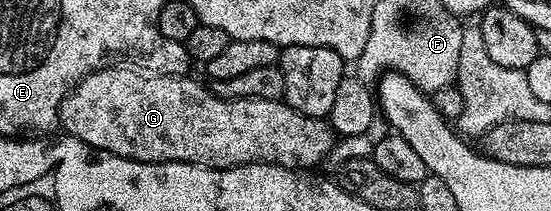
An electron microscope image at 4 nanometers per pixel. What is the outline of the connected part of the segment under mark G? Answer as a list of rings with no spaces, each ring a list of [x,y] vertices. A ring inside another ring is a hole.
[[[129,66],[102,68],[99,72],[88,74],[79,84],[74,85],[65,102],[58,107],[58,123],[63,133],[75,136],[77,140],[83,140],[88,146],[99,148],[101,152],[110,152],[114,156],[123,156],[129,160],[152,162],[153,164],[163,164],[165,160],[171,160],[172,162],[184,162],[185,164],[200,164],[203,168],[234,168],[238,164],[263,163],[279,164],[285,168],[310,170],[315,167],[313,164],[320,163],[334,148],[336,133],[325,119],[300,114],[282,100],[225,100],[216,93],[211,92],[205,83],[197,84],[196,81],[190,79],[189,75],[155,76]]]

